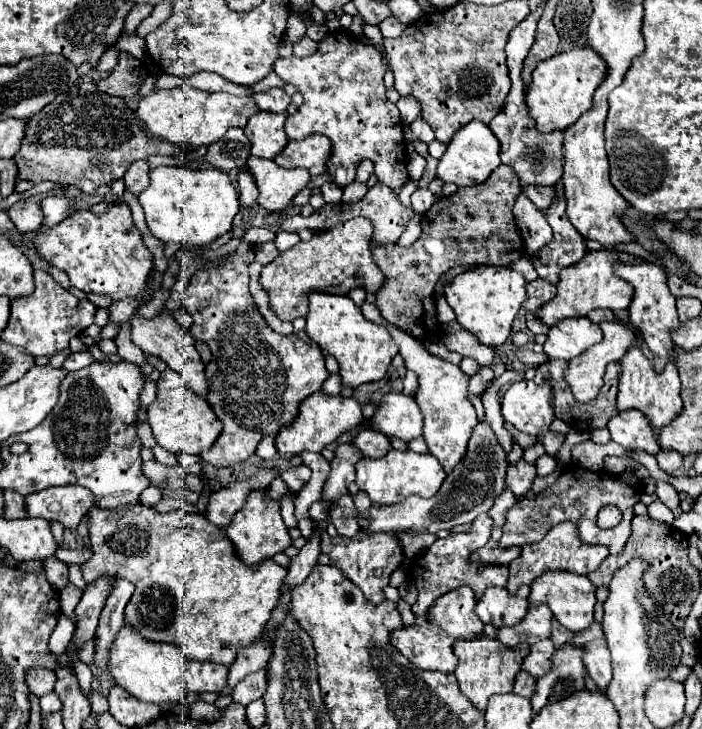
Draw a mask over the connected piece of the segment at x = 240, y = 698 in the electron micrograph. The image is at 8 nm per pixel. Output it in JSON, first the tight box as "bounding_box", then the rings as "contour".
{"bounding_box":[232,668,266,706],"contour":[[[266,668],[258,670],[254,674],[248,674],[244,680],[240,680],[236,684],[236,688],[232,690],[232,698],[234,698],[234,702],[248,706],[252,700],[262,698],[264,692],[266,692]]]}

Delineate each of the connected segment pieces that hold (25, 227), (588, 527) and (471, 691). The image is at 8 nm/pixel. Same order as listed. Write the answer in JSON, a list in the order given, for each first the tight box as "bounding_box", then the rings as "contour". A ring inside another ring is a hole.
[{"bounding_box":[8,198,44,232],"contour":[[[20,198],[16,204],[12,204],[8,208],[8,216],[20,232],[36,230],[44,222],[44,214],[42,214],[40,204],[36,200],[26,200],[26,198]]]},{"bounding_box":[500,468,640,554],"contour":[[[564,468],[558,480],[548,486],[544,492],[536,494],[534,498],[518,498],[518,502],[508,510],[506,514],[506,524],[502,526],[502,538],[500,546],[510,548],[510,546],[524,546],[524,544],[534,544],[540,542],[552,526],[572,520],[578,524],[580,538],[588,544],[602,544],[610,548],[610,554],[622,552],[628,536],[630,536],[630,520],[634,518],[634,504],[640,502],[640,490],[636,486],[630,486],[616,478],[614,474],[608,474],[606,470],[602,472],[592,472],[586,468]],[[602,506],[616,506],[622,512],[622,522],[616,528],[610,530],[600,530],[596,526],[596,514]]]},{"bounding_box":[454,634,530,710],"contour":[[[480,634],[478,638],[472,640],[458,640],[454,642],[454,654],[458,656],[458,668],[456,668],[456,678],[460,684],[460,692],[478,708],[478,710],[486,710],[488,698],[494,692],[512,692],[514,686],[514,678],[516,674],[522,670],[522,662],[526,658],[526,654],[530,652],[528,644],[520,644],[516,648],[506,648],[502,646],[500,640],[496,638],[486,638],[484,634]]]}]

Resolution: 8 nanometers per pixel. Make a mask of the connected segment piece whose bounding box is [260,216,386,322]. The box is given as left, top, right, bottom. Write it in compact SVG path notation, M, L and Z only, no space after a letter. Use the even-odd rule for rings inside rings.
M364 216L340 222L338 226L316 232L312 240L298 242L286 252L280 252L276 260L262 268L260 282L270 294L272 310L286 322L292 322L308 314L308 294L310 292L330 292L348 294L354 288L364 288L366 294L376 294L386 280L382 270L374 264L370 252L372 222Z

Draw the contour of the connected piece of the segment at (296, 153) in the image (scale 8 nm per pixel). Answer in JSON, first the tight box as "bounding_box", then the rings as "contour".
{"bounding_box":[274,134,332,176],"contour":[[[314,134],[304,140],[290,140],[286,150],[274,158],[274,162],[282,168],[306,168],[312,176],[326,174],[326,162],[332,152],[330,138],[322,134]]]}

